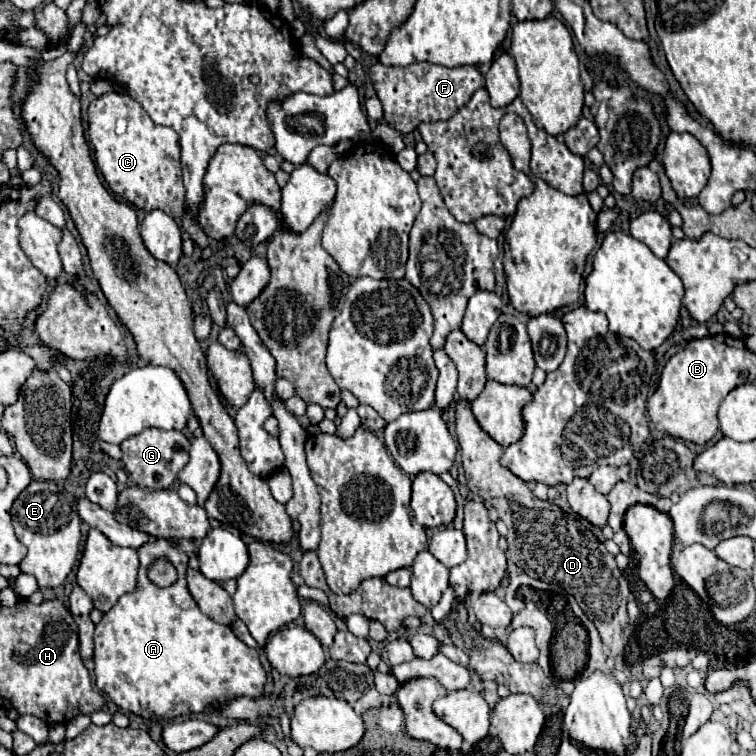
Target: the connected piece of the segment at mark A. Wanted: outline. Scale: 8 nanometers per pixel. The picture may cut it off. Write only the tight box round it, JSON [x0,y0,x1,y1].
[94,538,266,720]

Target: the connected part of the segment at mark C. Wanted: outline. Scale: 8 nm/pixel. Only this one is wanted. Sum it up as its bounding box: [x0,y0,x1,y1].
[88,92,184,226]

